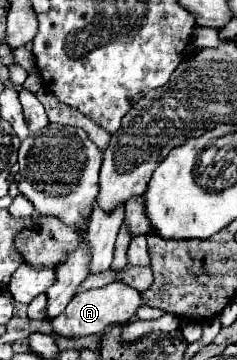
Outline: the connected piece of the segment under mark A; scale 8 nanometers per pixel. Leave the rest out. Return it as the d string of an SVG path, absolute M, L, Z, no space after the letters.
M121 282L107 284L99 290L89 290L89 292L79 292L73 296L73 300L67 304L63 314L51 322L51 332L65 336L65 338L79 338L79 336L97 336L101 334L107 326L115 324L127 324L133 316L135 310L143 304L141 294L137 290L131 290L131 286L123 286Z

